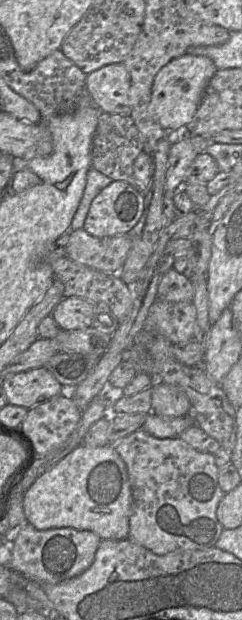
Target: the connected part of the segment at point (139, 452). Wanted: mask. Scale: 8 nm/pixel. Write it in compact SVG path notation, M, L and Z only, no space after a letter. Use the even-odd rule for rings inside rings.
M143 429L120 439L113 447L125 462L131 486L129 539L157 555L215 547L224 529L216 510L225 493L218 482L219 468L212 453L198 451L180 437L157 438Z

